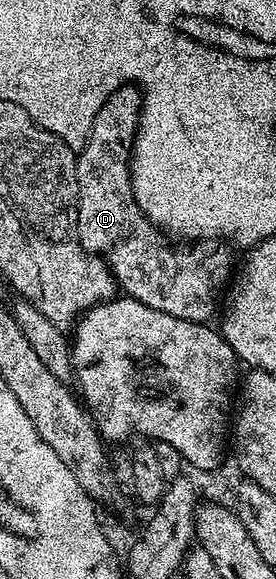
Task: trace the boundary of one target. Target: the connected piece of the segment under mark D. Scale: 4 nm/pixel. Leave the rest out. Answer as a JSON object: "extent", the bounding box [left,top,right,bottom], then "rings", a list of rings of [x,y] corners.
{"extent":[77,87,233,323],"rings":[[[118,87],[105,105],[101,105],[91,136],[77,152],[79,244],[88,255],[102,259],[110,267],[126,298],[141,301],[149,305],[149,309],[169,313],[178,319],[207,323],[215,315],[215,298],[232,278],[233,247],[219,237],[176,245],[137,205],[131,184],[131,146],[139,129],[142,105],[143,92],[138,87]]]}

